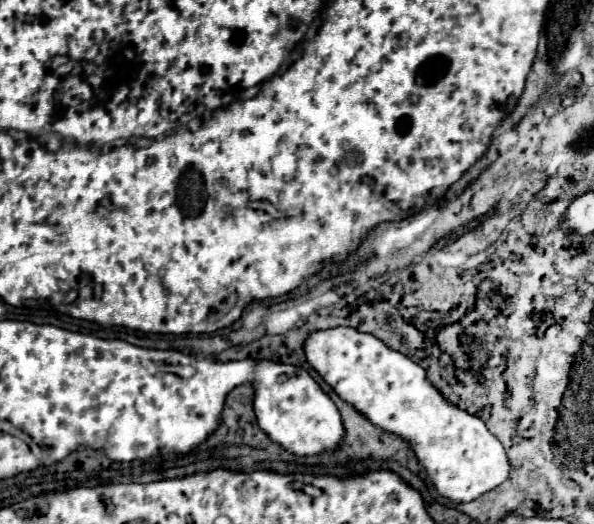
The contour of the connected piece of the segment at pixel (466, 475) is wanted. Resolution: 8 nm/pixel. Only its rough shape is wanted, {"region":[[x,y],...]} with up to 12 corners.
{"region":[[355,327],[313,331],[309,365],[413,445],[437,491],[507,479],[499,439],[409,357]]}

